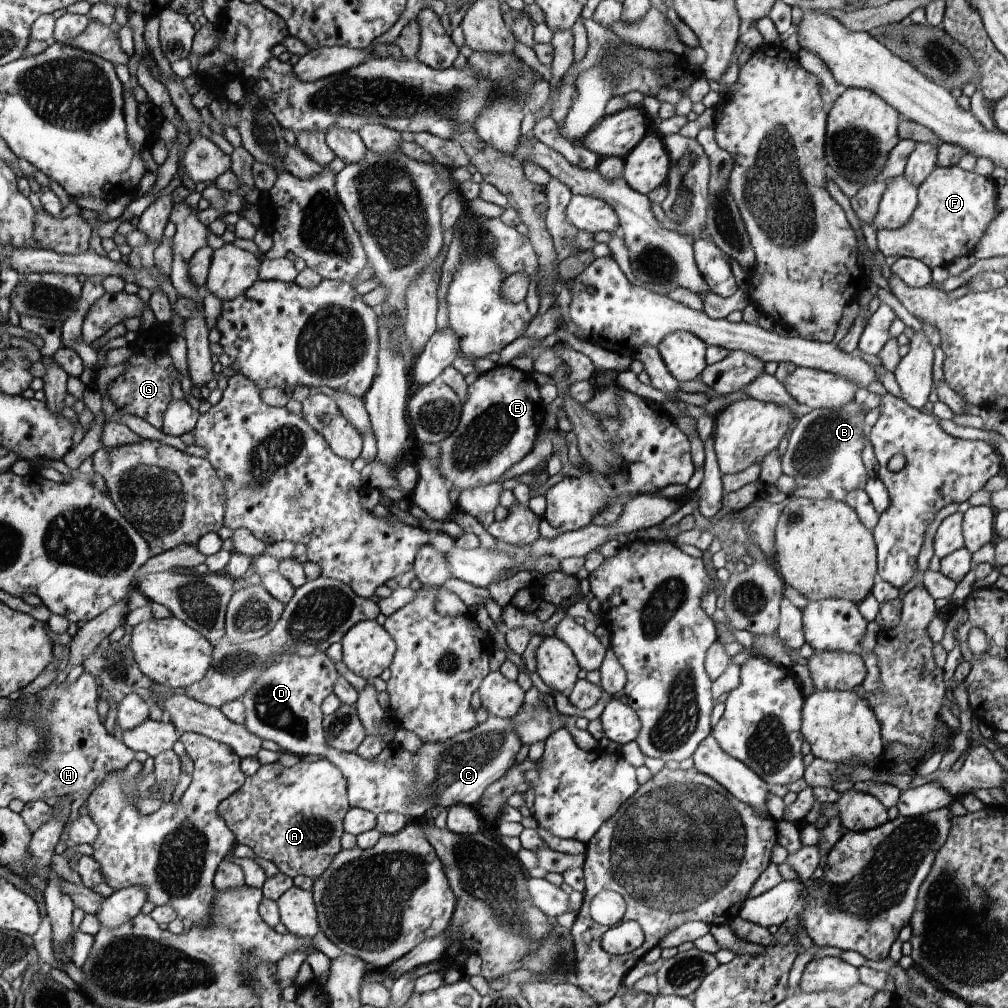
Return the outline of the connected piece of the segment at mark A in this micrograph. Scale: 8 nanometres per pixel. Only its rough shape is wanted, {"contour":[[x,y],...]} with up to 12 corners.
{"contour":[[262,765],[219,805],[237,845],[316,881],[342,851],[346,775]]}

